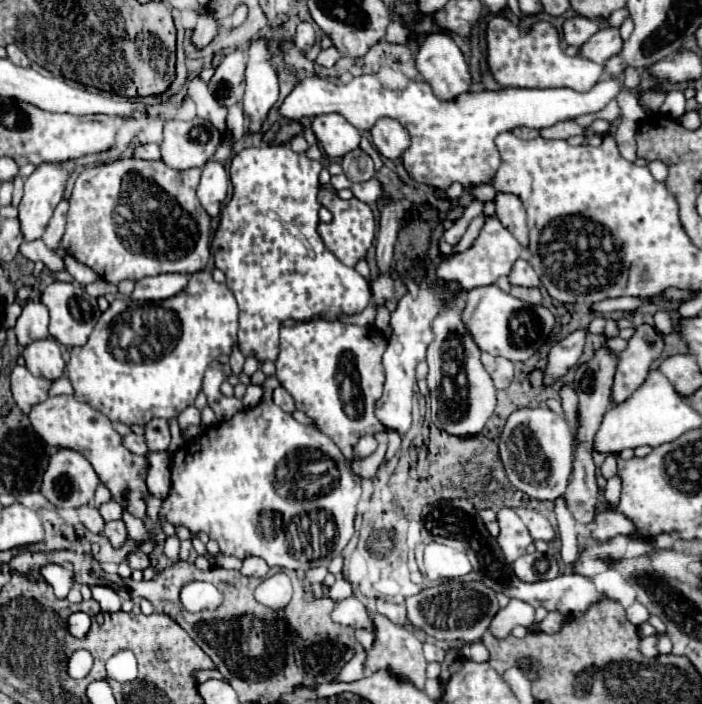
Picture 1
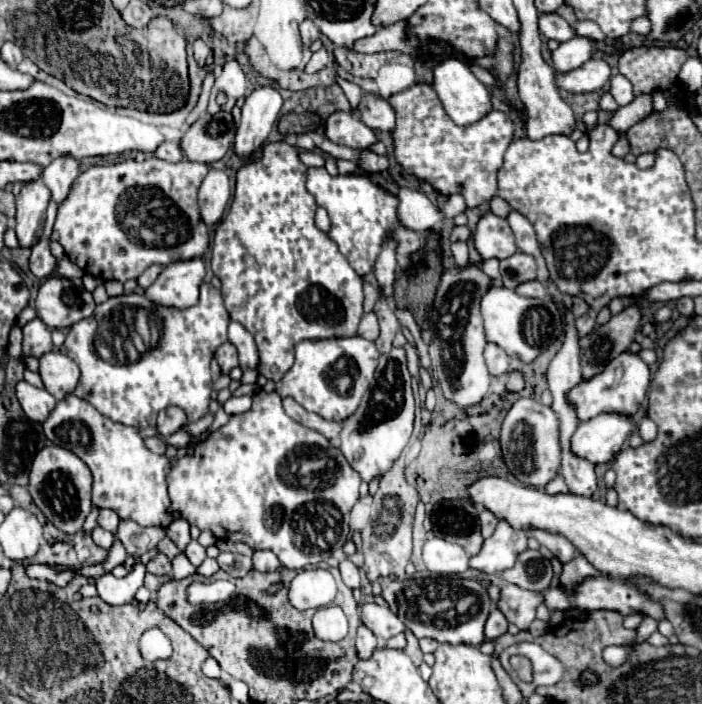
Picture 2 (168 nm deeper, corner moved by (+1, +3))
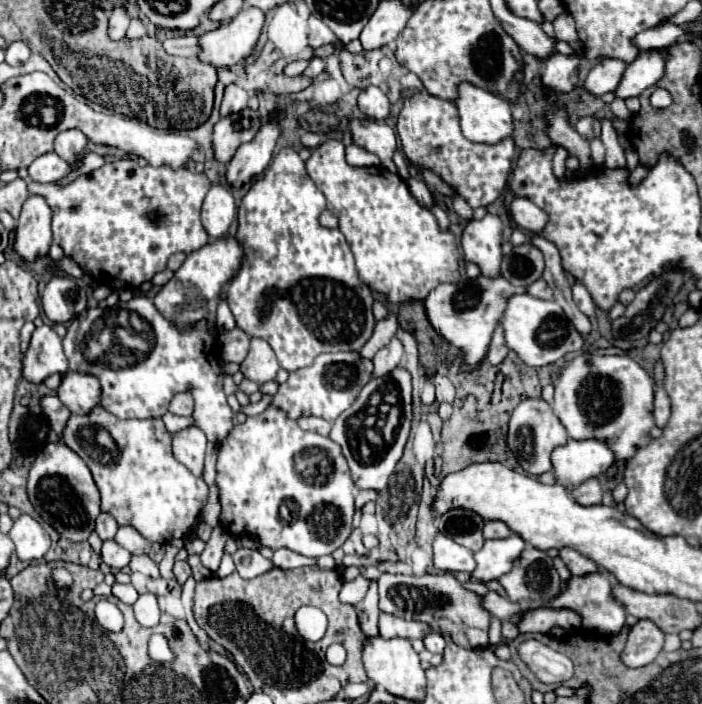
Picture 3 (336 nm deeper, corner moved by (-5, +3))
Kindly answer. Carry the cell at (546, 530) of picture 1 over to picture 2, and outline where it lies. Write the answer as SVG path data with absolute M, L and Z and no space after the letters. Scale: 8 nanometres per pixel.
M529 529L529 535L533 535L541 545L545 545L561 563L567 563L575 557L575 549L567 537L561 537L559 533L545 533L543 529Z

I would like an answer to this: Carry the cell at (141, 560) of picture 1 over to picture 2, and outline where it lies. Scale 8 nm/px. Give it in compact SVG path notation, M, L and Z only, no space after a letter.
M159 553L147 563L147 571L153 575L171 575L171 561L163 553Z

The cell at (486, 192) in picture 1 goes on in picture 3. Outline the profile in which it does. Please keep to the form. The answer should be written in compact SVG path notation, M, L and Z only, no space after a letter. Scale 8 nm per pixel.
M521 197L513 199L511 217L513 217L517 227L521 227L525 231L531 231L531 233L537 233L537 235L543 231L543 227L549 221L549 217L547 217L547 213L543 209L539 209L529 199L521 199Z

